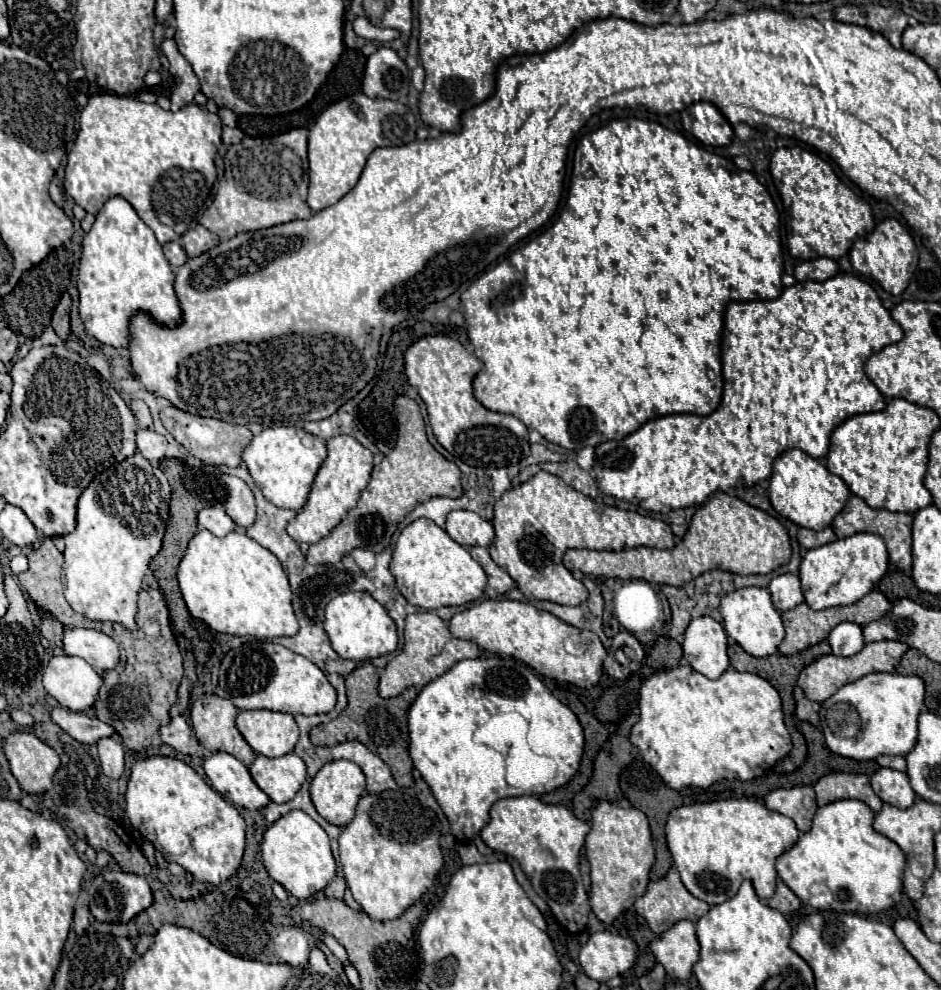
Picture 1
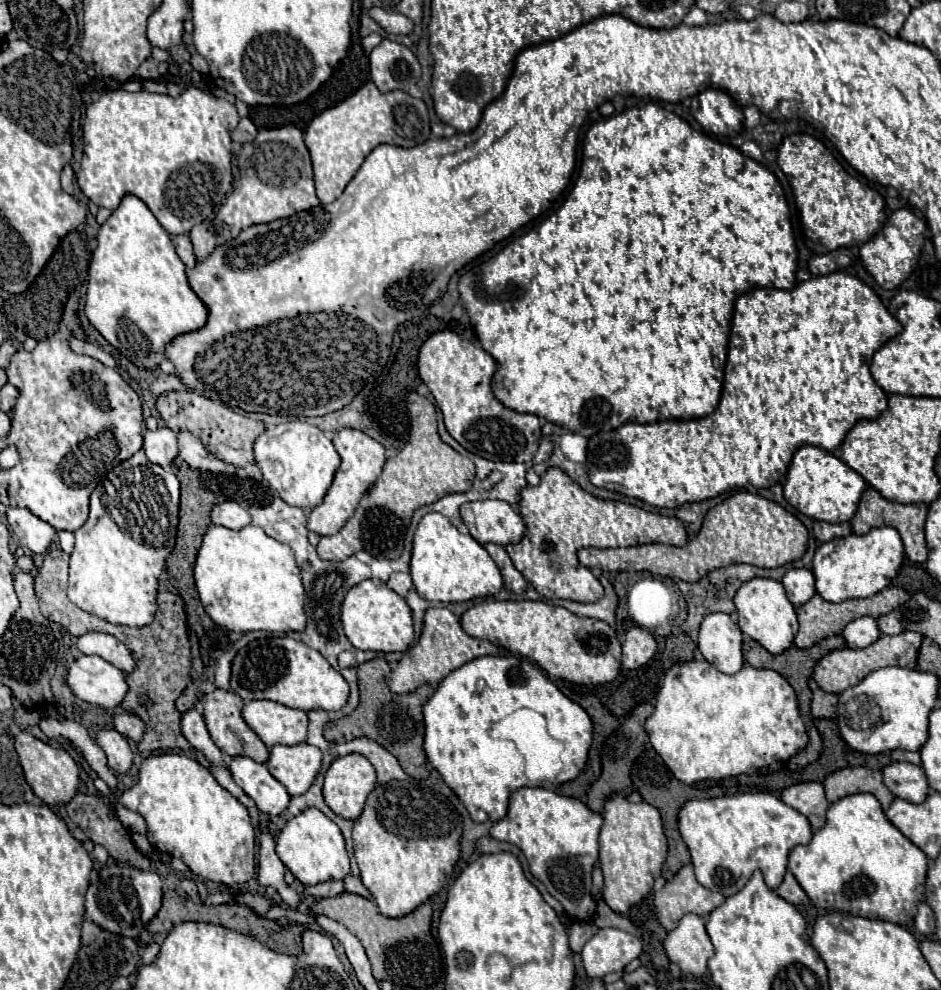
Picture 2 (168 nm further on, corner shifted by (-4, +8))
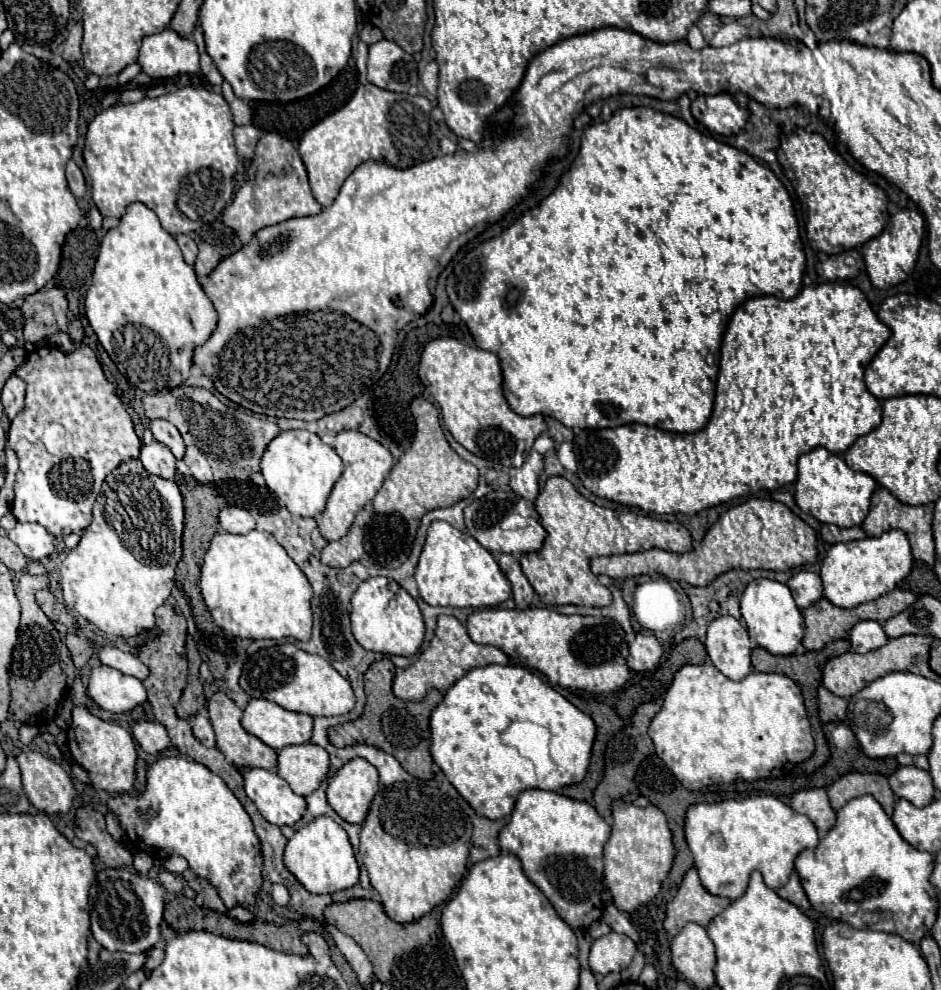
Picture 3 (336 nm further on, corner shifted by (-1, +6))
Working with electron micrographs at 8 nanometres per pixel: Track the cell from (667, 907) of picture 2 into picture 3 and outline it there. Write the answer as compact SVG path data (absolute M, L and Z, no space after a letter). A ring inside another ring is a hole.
M689 869L677 895L667 905L667 917L665 917L665 931L675 937L685 923L693 921L699 925L707 925L715 915L719 915L723 909L729 907L729 899L711 895L699 881L699 875L695 869Z

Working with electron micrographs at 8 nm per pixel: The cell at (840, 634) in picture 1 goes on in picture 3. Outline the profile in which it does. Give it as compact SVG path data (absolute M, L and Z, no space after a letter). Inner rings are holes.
M863 621L851 629L849 641L855 653L869 653L883 647L889 641L889 637L877 621Z

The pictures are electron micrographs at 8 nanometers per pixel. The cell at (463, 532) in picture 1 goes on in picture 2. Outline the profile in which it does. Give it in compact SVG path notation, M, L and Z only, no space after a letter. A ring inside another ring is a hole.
M486 499L462 505L460 517L468 527L470 535L480 543L508 545L522 539L526 527L516 509L506 501Z

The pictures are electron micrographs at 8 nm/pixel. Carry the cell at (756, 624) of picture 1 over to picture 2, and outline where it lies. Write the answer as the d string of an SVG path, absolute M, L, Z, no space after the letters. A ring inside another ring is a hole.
M760 577L746 581L738 589L738 593L734 595L734 605L736 605L738 625L740 625L742 633L746 633L748 637L752 637L766 651L770 651L772 655L776 655L776 653L786 651L792 645L794 635L798 631L798 621L796 621L794 607L788 601L786 591L782 589L780 581L760 579Z

